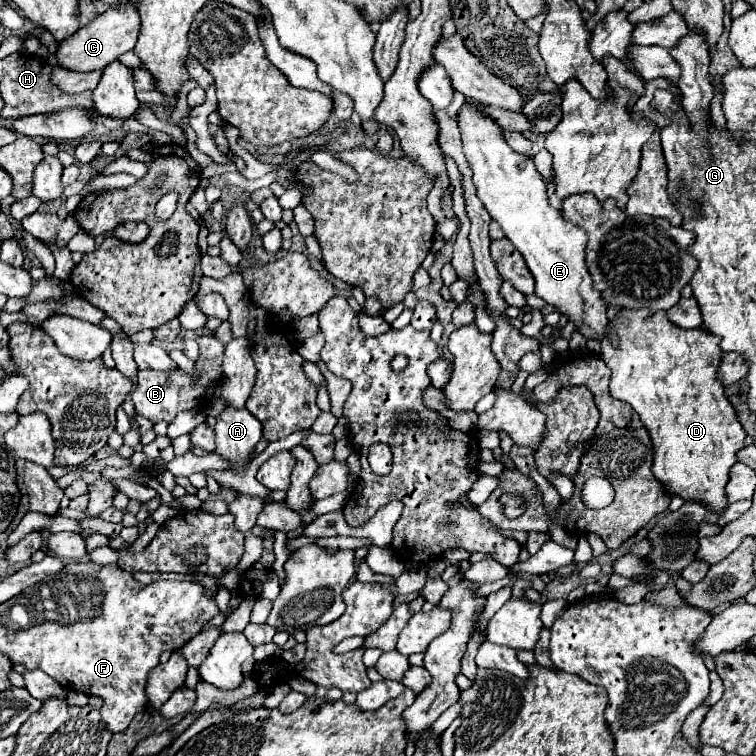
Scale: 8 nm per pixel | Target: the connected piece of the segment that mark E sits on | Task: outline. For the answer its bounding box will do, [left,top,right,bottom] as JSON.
[457,105,607,339]

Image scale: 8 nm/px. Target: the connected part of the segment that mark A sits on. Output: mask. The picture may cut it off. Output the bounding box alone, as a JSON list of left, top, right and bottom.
[217,407,261,471]

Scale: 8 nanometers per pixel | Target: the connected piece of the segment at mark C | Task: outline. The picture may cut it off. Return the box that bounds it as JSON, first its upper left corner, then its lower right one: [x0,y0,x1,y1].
[57,1,139,71]

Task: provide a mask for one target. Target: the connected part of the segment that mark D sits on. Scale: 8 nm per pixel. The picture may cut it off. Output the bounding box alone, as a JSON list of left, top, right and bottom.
[601,311,745,515]

